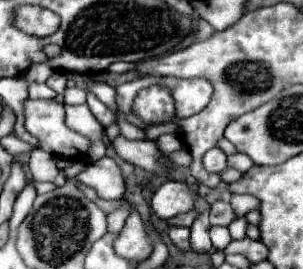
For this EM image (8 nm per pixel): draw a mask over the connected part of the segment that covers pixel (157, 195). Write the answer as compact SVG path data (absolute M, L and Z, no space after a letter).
M168 180L164 184L158 186L158 190L152 196L150 208L152 212L166 220L172 216L178 216L182 212L192 210L192 190L186 182L178 182L178 180Z

